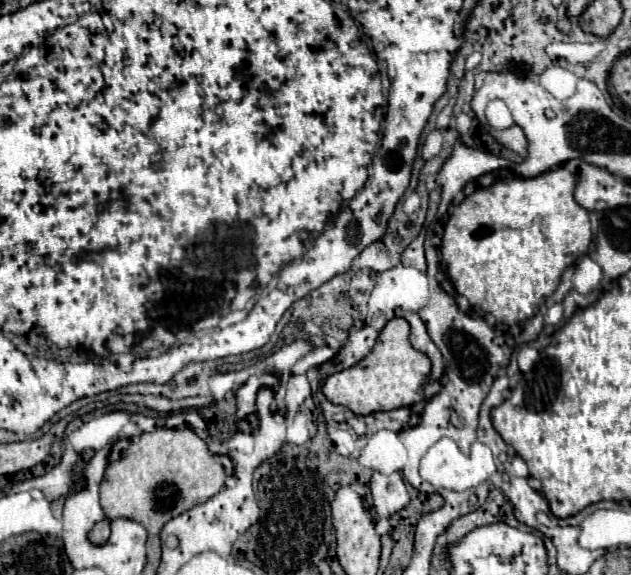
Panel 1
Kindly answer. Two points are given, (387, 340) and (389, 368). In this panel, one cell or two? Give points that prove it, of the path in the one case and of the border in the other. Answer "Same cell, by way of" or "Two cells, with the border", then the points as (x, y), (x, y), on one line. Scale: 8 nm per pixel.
Same cell, by way of (383, 355)

